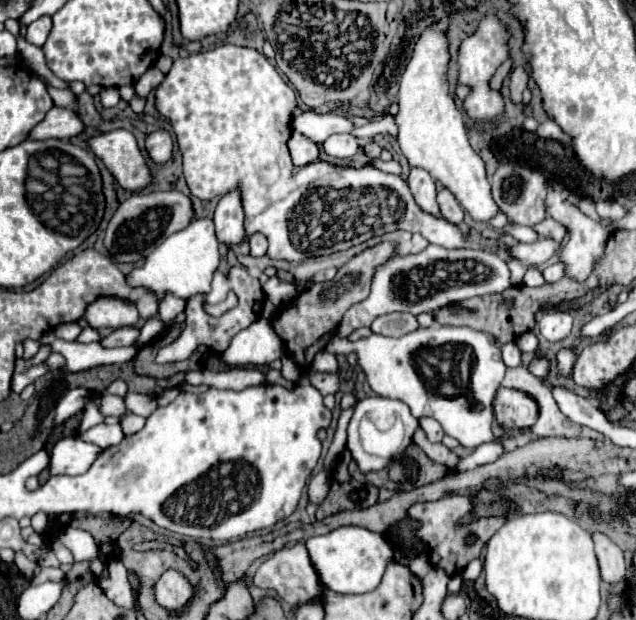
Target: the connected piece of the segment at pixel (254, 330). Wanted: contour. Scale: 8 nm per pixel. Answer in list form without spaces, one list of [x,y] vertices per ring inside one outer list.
[[[258,319],[248,329],[240,331],[230,345],[220,353],[220,359],[230,367],[268,365],[284,355],[284,343],[272,329],[270,321]]]

